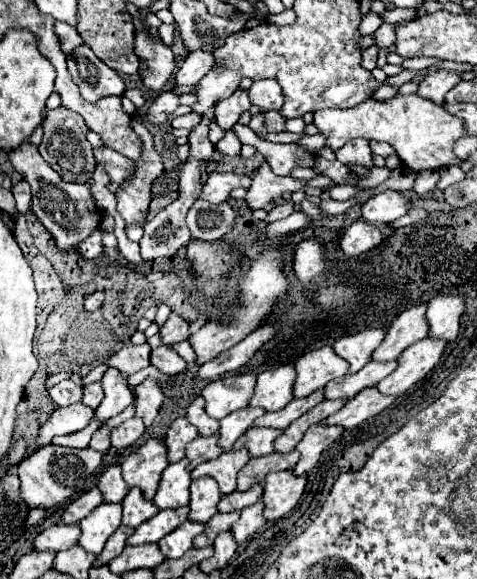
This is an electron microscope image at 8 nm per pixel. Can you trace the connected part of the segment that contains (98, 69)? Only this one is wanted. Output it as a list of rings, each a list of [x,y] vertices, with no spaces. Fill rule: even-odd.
[[[79,45],[69,57],[67,67],[71,71],[73,81],[81,89],[81,97],[89,103],[97,103],[103,97],[115,95],[121,97],[125,93],[125,83],[121,75],[109,69],[89,47]]]

